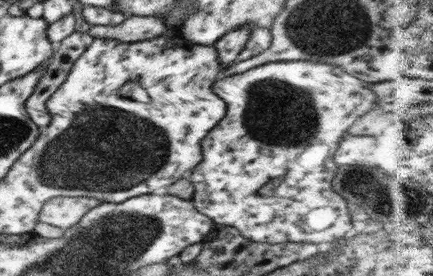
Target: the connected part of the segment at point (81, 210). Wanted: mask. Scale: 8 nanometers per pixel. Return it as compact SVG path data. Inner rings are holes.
M60 196L44 203L39 221L65 231L72 228L89 210L101 203L97 198Z

